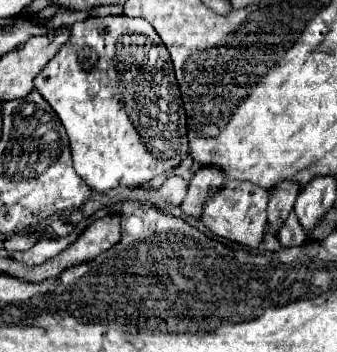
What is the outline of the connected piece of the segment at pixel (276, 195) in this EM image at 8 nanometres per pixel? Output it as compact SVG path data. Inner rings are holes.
M284 181L276 189L272 189L270 203L268 203L268 223L270 223L272 235L276 235L280 231L286 217L294 209L294 199L298 195L296 191L298 191L298 185L290 183L290 181Z

